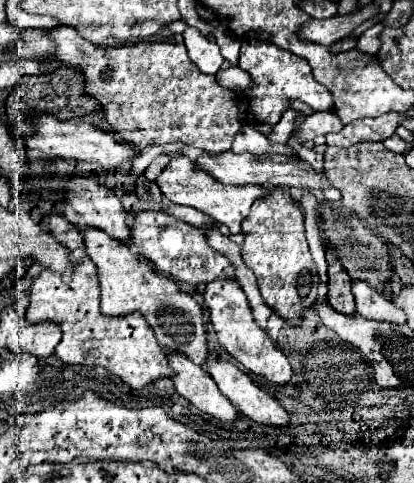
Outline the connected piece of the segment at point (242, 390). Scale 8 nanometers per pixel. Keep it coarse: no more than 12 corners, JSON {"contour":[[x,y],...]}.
{"contour":[[237,366],[205,370],[243,416],[289,426],[289,414]]}

